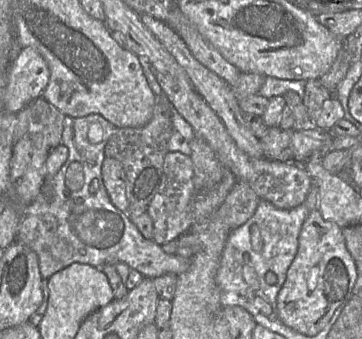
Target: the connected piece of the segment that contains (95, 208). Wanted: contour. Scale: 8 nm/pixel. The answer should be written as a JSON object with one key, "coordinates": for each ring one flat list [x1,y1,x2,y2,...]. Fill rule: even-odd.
{"coordinates":[[99,114,65,116,62,144,69,150,68,158,57,174,44,182,37,198,22,208,16,235,16,241,37,255,45,280,73,263,96,268,115,264,123,283,131,269,154,279,168,273,179,276,190,267,191,258,165,253,153,239,143,237,127,213,111,203,101,167,106,157,105,145,118,129]]}

